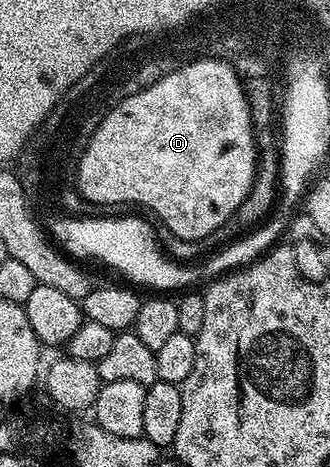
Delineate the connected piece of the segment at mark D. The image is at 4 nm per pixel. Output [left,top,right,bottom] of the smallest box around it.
[75,57,257,239]

